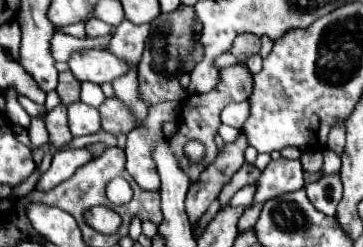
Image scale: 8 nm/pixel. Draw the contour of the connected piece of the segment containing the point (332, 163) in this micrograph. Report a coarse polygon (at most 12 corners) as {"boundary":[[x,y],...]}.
{"boundary":[[323,147],[323,173],[337,173],[341,157]]}

